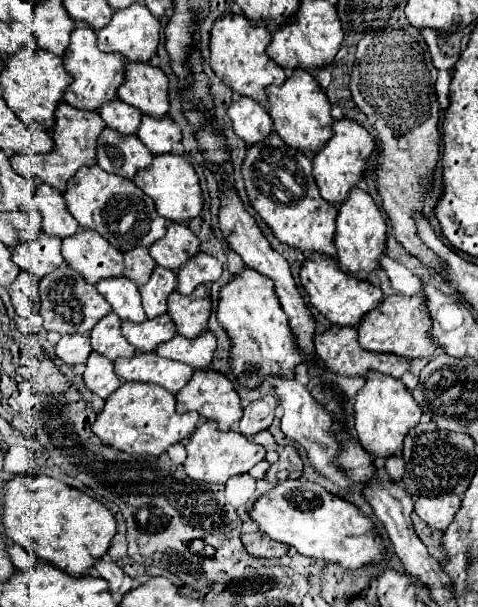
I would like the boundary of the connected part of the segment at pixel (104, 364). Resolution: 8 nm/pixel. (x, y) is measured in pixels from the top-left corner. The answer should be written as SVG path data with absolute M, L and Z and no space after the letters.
M90 353L88 357L88 365L84 371L84 383L88 391L92 391L94 395L102 399L108 399L108 395L114 393L122 385L120 377L116 377L112 369L112 361L108 361L106 357L100 357L98 353Z

